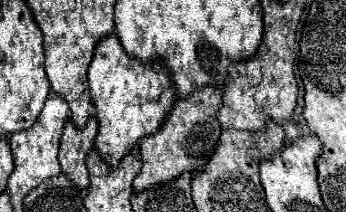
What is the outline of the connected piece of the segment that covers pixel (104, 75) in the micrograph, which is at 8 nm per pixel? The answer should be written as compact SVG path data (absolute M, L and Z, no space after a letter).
M114 34L106 36L96 46L92 64L88 68L90 98L98 118L98 136L94 146L110 168L116 168L144 136L160 130L160 124L176 102L176 92L168 80L168 72L162 64L142 64L140 60L130 58Z

